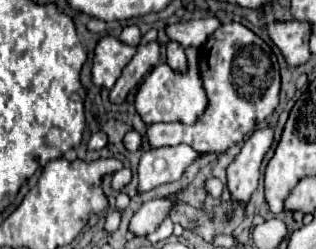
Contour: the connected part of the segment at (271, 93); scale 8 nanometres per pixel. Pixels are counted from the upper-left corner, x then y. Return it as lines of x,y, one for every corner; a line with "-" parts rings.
221,24
213,32
213,36
199,48
199,72
207,94
205,112
193,124
151,124
147,128
147,140
151,146
177,146
185,142
199,154
219,154
241,142
255,124
271,116
279,104
281,78
277,58
273,56
271,60
271,48
243,24

